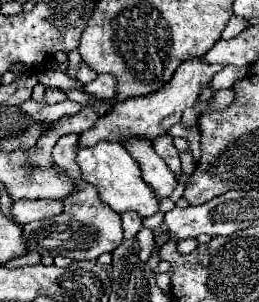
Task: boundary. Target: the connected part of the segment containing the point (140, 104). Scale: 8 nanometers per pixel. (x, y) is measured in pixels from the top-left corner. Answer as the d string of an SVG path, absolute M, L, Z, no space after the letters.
M190 58L186 62L182 62L182 66L178 68L178 72L174 72L172 80L160 88L154 94L142 96L142 98L130 98L126 102L118 102L114 104L114 110L110 114L106 114L104 118L100 118L94 128L86 130L80 134L80 146L94 146L100 140L116 140L120 142L122 138L130 138L130 136L144 136L154 140L156 136L168 132L168 128L176 122L180 122L180 116L186 108L192 108L198 102L198 96L202 92L204 86L208 86L212 82L212 76L216 72L220 72L224 68L224 64L202 64L202 58Z

